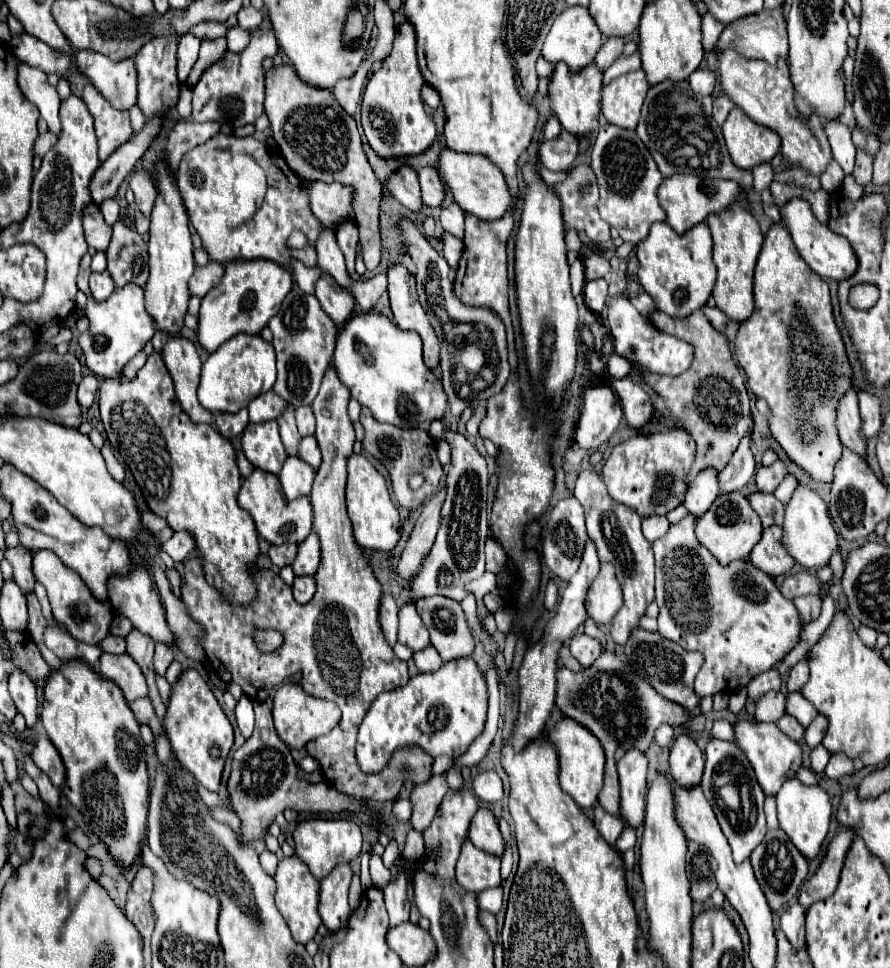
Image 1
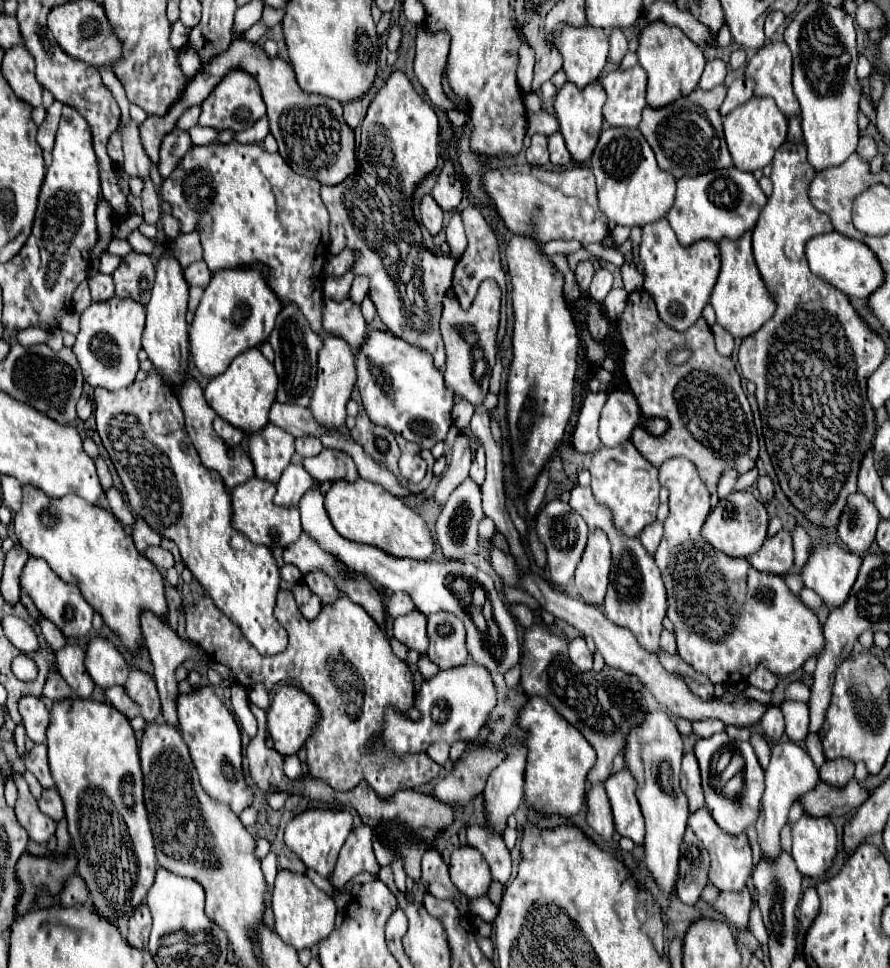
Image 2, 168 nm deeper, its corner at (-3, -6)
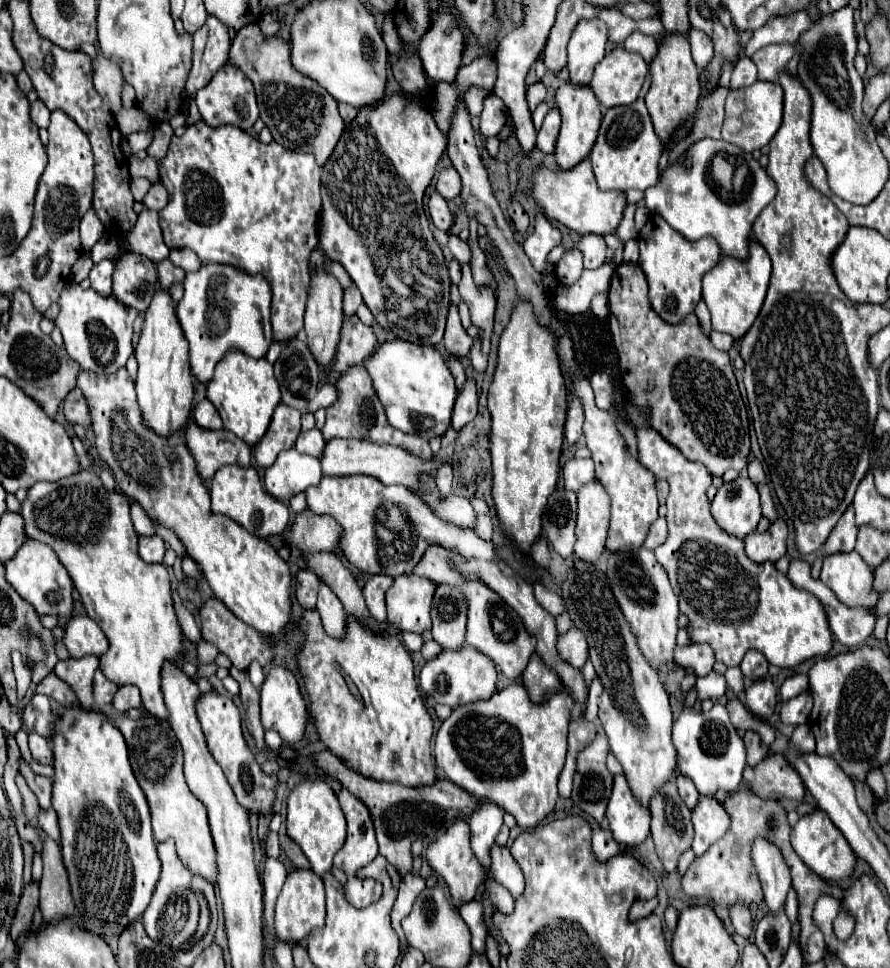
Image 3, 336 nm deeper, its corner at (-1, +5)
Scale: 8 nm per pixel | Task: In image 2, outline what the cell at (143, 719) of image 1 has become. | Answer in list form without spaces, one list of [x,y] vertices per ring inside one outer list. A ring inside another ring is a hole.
[[[109,688],[109,690],[105,690],[105,696],[109,698],[109,702],[119,710],[119,712],[123,712],[127,718],[135,718],[135,716],[139,716],[139,708],[137,708],[137,704],[133,704],[133,700],[129,700],[129,694],[123,690],[123,688]]]

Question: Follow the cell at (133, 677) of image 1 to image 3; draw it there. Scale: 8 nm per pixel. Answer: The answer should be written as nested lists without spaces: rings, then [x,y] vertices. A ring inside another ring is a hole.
[[[71,615],[63,623],[63,643],[71,657],[85,657],[85,655],[101,655],[109,647],[105,633],[99,625],[87,615]]]

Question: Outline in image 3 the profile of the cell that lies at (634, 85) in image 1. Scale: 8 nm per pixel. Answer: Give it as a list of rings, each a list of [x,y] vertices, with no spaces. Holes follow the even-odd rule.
[[[617,45],[597,65],[591,89],[605,107],[631,105],[641,91],[645,75],[647,63],[643,57]]]

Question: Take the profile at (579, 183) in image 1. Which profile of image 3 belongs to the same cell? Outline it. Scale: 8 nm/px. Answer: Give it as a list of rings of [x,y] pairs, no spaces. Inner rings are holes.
[[[583,159],[579,165],[575,165],[569,171],[549,171],[547,167],[541,167],[531,177],[531,195],[543,209],[543,213],[559,221],[561,225],[569,227],[571,231],[583,235],[583,233],[613,233],[617,225],[623,219],[623,211],[627,207],[627,195],[625,193],[603,193],[595,181],[591,161]]]

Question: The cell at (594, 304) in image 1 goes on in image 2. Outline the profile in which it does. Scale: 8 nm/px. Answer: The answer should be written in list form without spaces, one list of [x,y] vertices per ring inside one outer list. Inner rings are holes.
[[[597,268],[595,276],[593,276],[593,282],[591,282],[591,288],[589,288],[589,296],[597,302],[603,302],[605,296],[609,294],[609,290],[611,290],[611,284],[613,284],[611,272],[607,272],[603,268]]]

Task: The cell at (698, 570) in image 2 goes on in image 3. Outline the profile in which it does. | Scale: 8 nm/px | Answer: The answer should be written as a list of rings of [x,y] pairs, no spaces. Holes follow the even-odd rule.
[[[655,429],[637,431],[639,441],[639,461],[649,465],[649,471],[657,479],[667,479],[669,495],[667,495],[667,525],[669,539],[655,549],[655,557],[659,565],[665,569],[669,583],[679,599],[679,611],[689,617],[689,633],[695,643],[709,643],[715,651],[717,661],[727,667],[735,667],[741,663],[747,649],[761,651],[771,665],[781,669],[797,669],[807,659],[817,655],[827,655],[833,645],[833,633],[829,629],[829,621],[821,601],[805,589],[795,587],[787,575],[779,573],[773,563],[753,563],[743,551],[743,539],[727,535],[715,523],[709,511],[707,487],[711,485],[711,475],[703,465],[695,461],[687,461],[675,445],[665,441]]]

